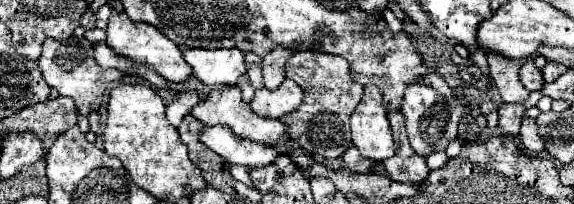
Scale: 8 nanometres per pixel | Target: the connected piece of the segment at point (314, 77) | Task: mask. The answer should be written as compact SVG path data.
M298 50L286 62L286 78L294 80L300 88L304 88L304 104L282 116L284 124L288 124L288 132L292 132L292 140L302 144L310 154L336 160L350 146L350 114L362 100L362 86L352 80L348 64L340 56L332 54L316 54L308 50Z

